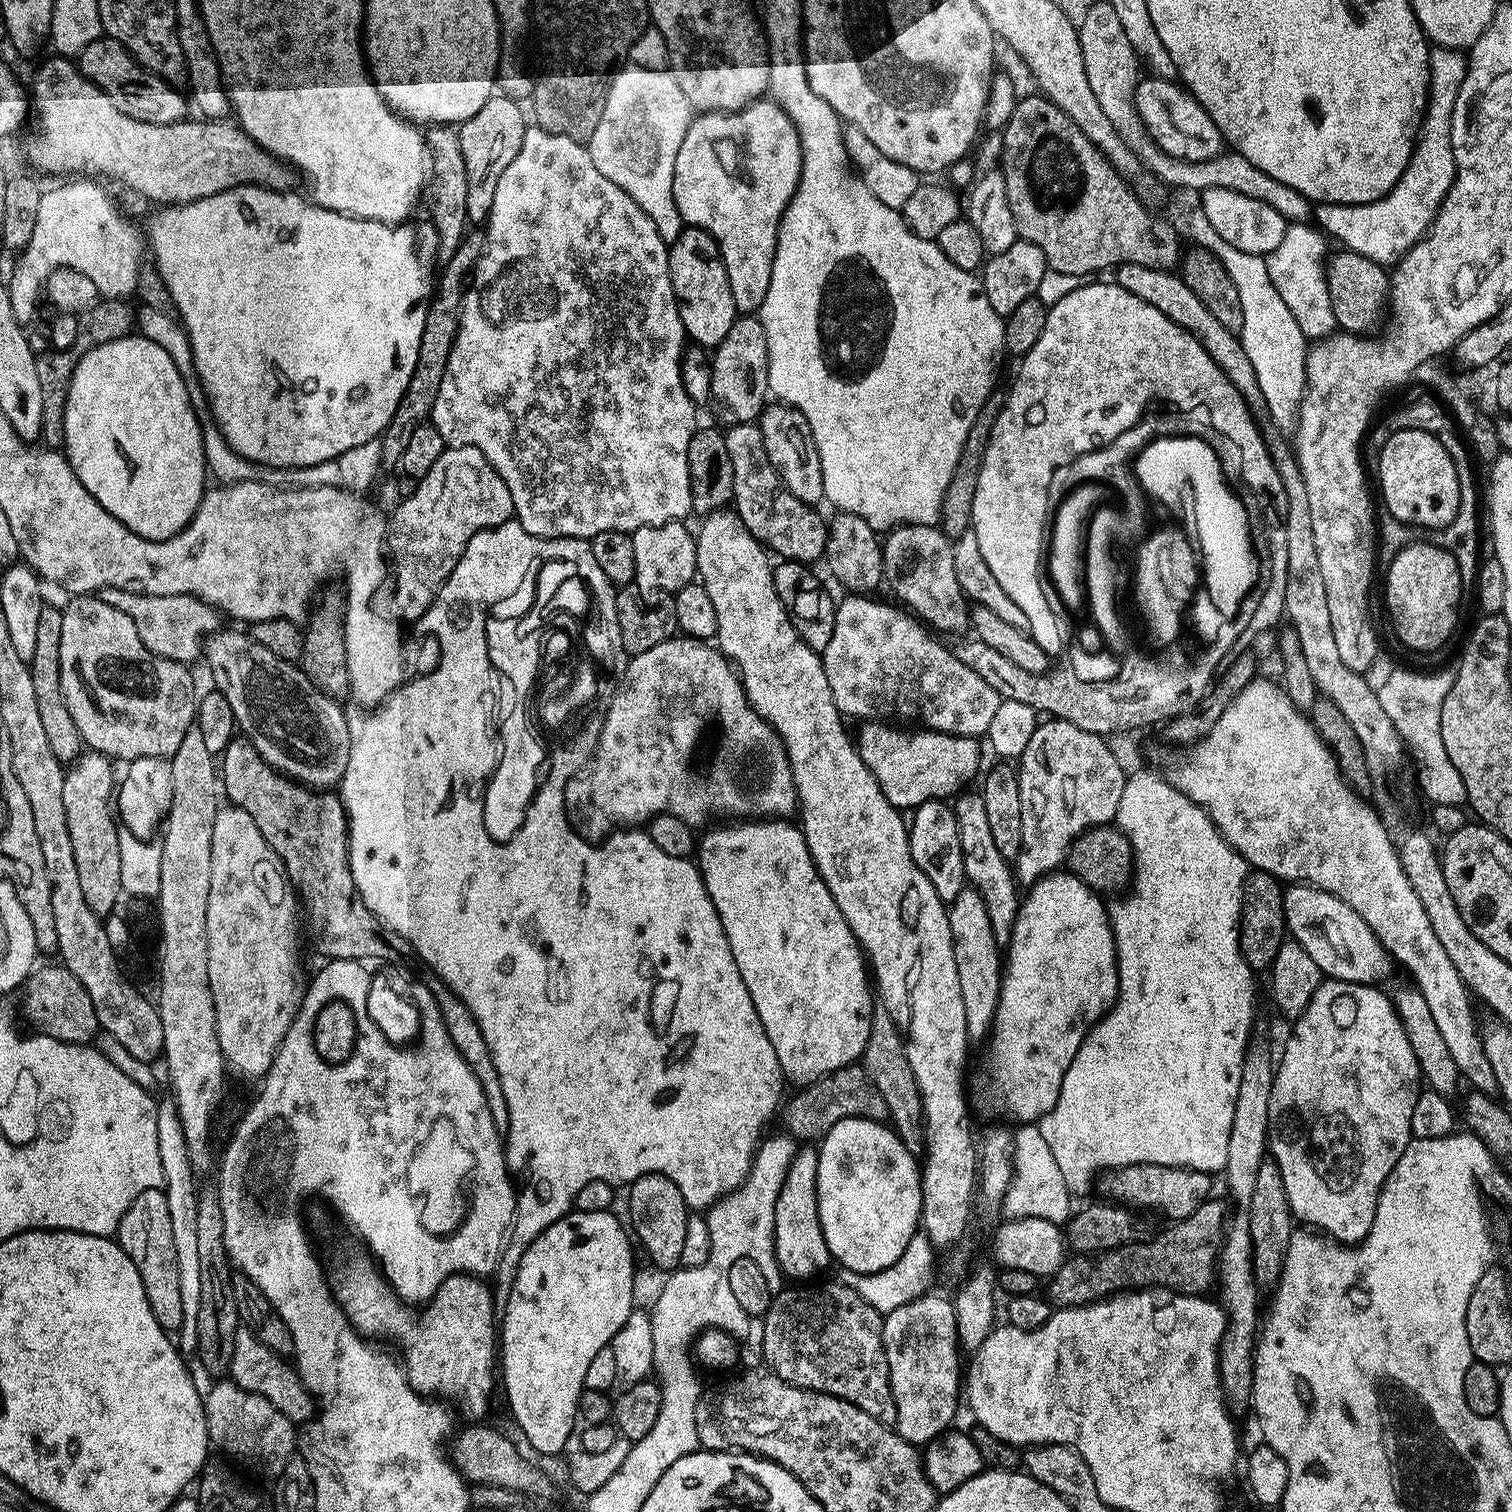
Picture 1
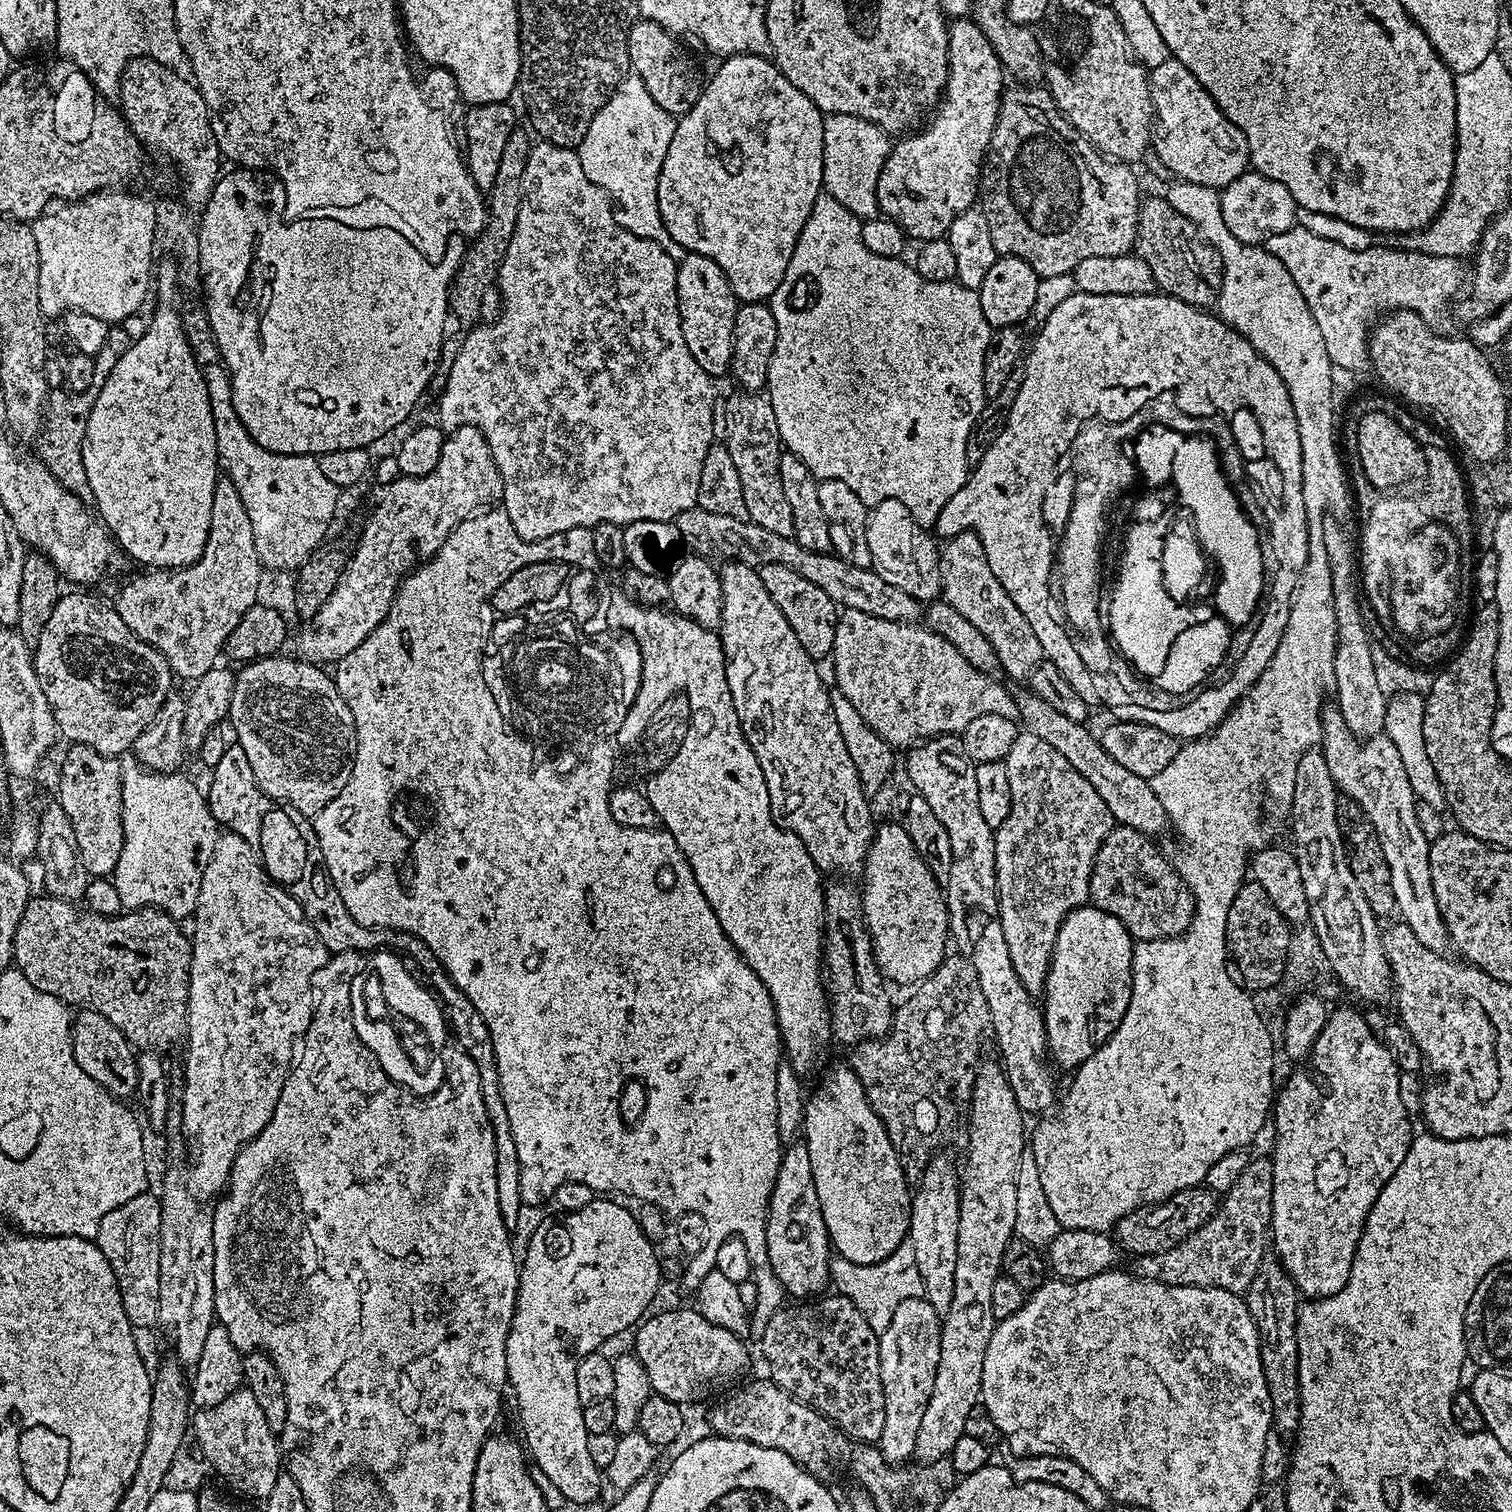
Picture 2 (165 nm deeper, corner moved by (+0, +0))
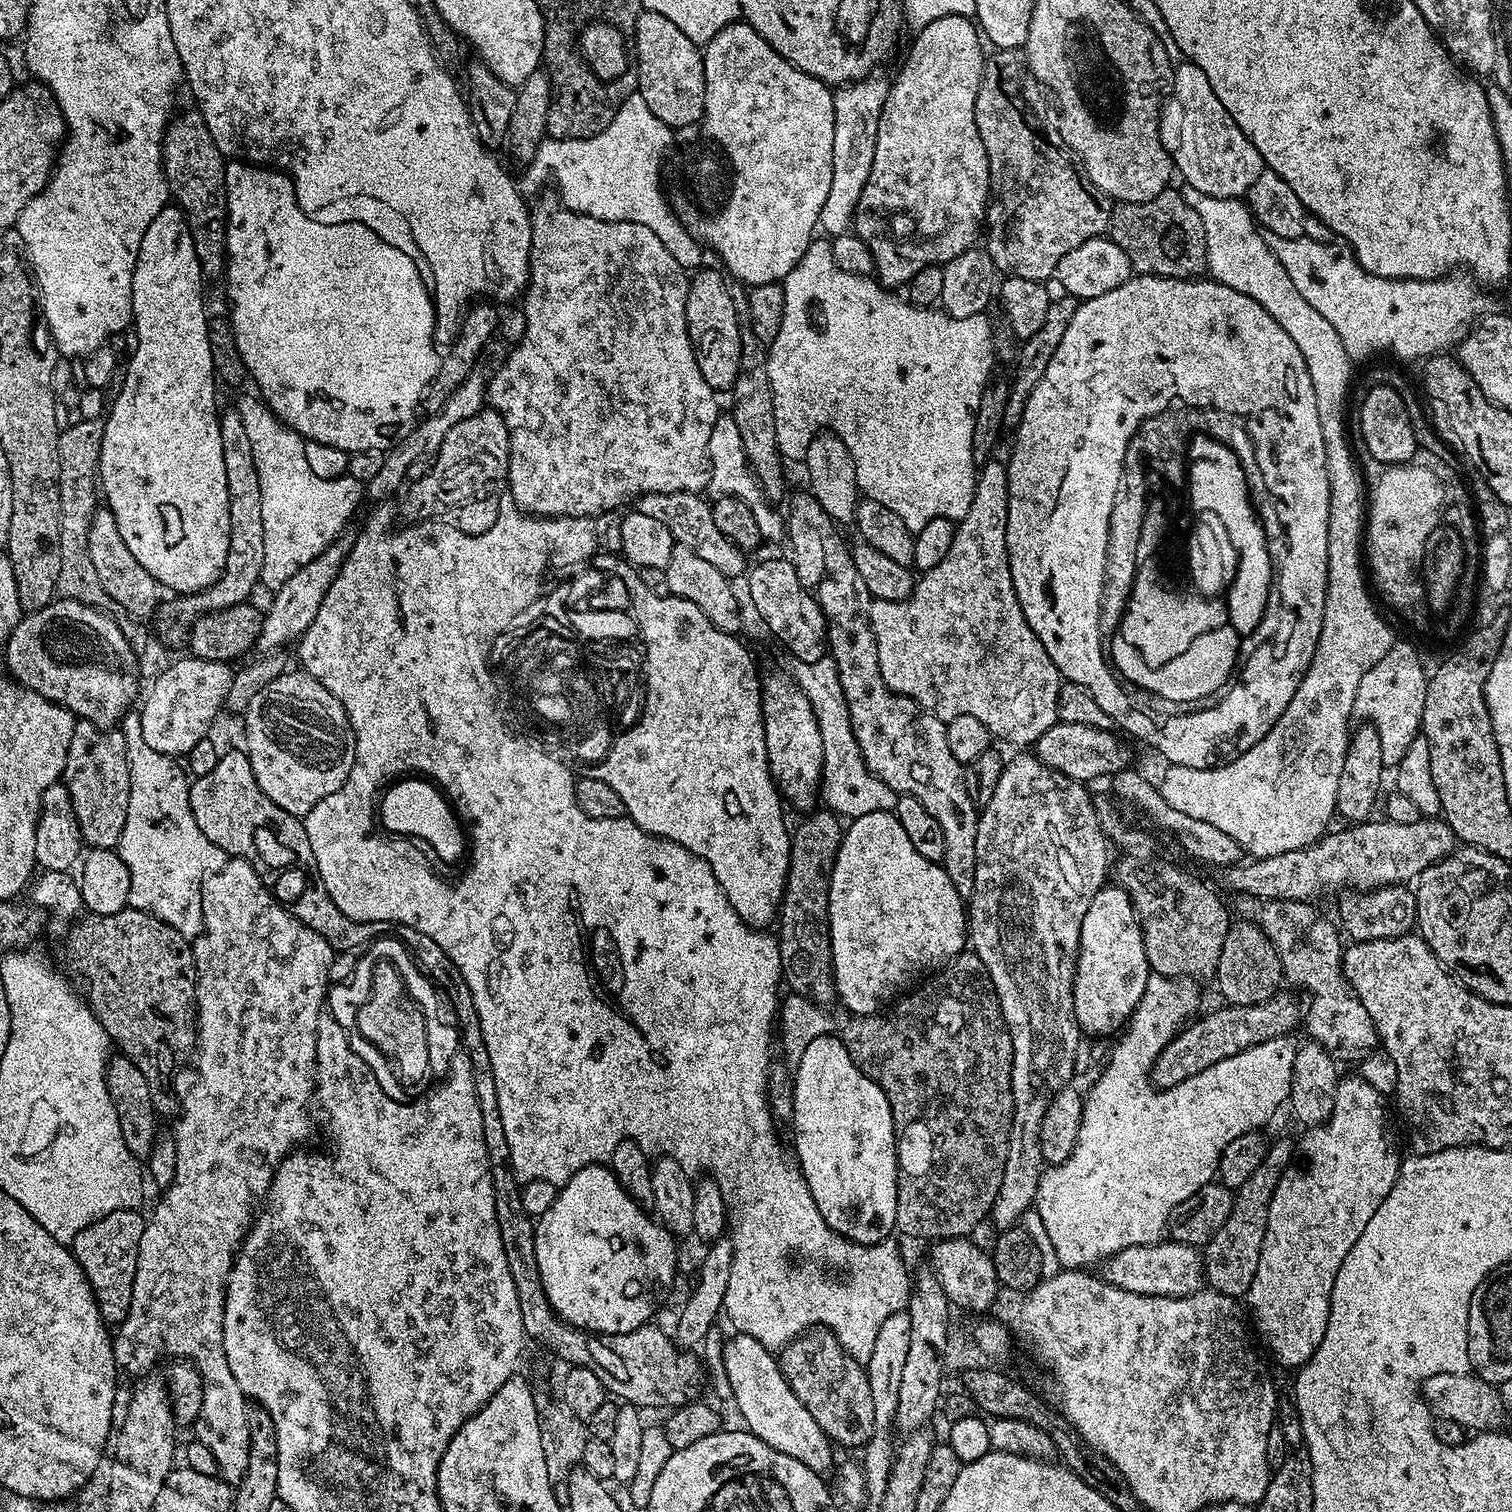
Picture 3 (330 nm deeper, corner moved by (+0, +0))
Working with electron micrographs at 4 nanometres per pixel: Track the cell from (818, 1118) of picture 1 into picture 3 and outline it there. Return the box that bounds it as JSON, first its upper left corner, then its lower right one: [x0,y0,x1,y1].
[842,950,1014,1242]

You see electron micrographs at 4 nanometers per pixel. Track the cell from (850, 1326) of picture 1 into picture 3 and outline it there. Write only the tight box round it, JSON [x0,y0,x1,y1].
[779,1326,874,1449]

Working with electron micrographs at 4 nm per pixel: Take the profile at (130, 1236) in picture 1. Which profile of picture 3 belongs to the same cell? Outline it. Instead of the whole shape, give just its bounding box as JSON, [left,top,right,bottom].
[70,1208,146,1326]

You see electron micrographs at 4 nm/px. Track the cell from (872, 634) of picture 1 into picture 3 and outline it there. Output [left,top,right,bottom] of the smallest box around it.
[866,458,1062,746]

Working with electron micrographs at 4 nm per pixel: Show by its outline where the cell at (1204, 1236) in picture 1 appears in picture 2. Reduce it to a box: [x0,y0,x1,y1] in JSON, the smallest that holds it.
[1130,1155,1274,1294]

